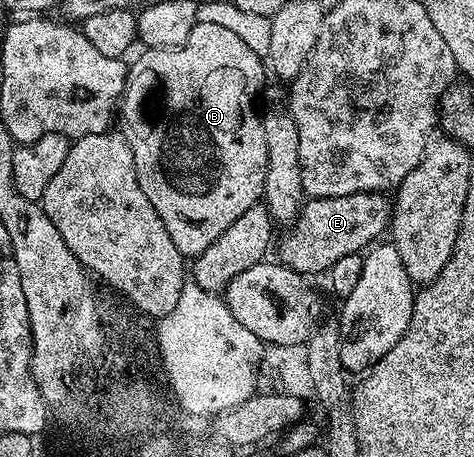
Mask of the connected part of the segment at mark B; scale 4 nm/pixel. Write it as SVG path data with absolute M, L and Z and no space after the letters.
M196 23L192 27L192 32L188 34L188 39L176 47L164 47L163 49L146 49L135 59L134 65L129 66L126 74L126 92L122 94L120 102L120 121L122 125L120 131L126 136L126 142L132 147L132 159L136 163L136 175L144 195L148 195L148 203L156 207L156 215L168 227L168 235L172 235L172 243L182 253L183 258L193 259L199 257L248 207L259 204L266 188L266 168L268 167L268 143L264 143L264 131L262 130L262 119L259 110L254 109L254 100L259 100L260 94L264 89L264 80L262 81L262 65L264 69L263 58L256 55L244 44L244 39L240 35L235 35L233 31L228 31L224 27L213 23Z

